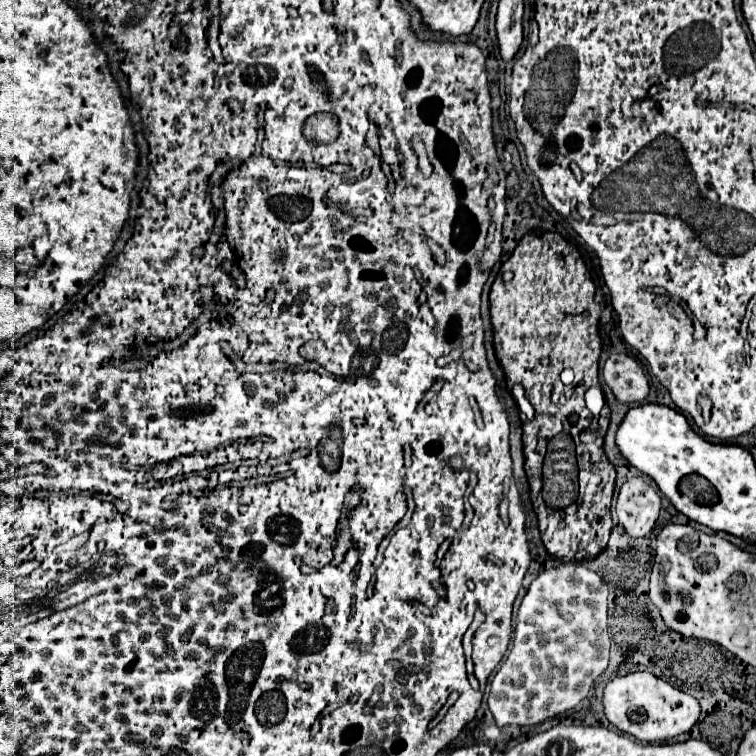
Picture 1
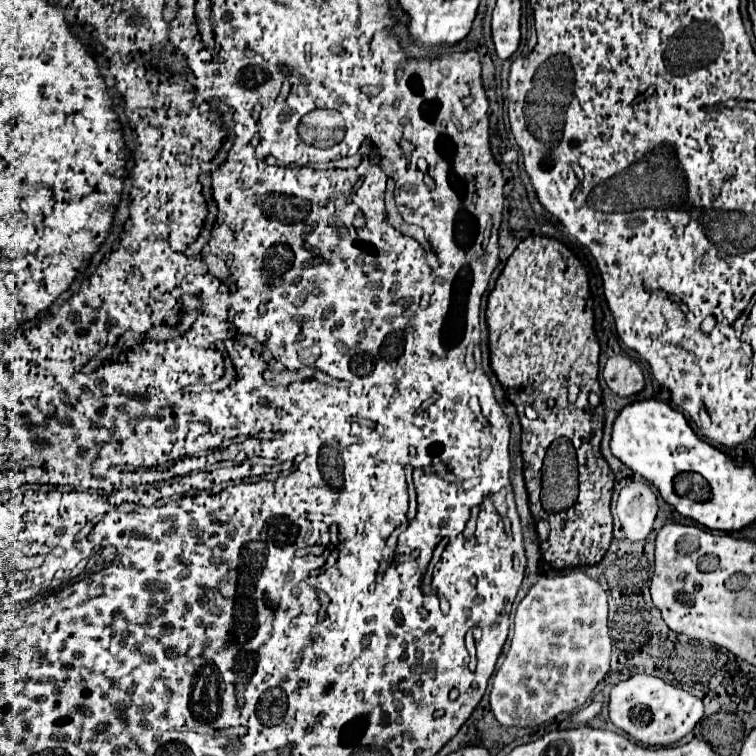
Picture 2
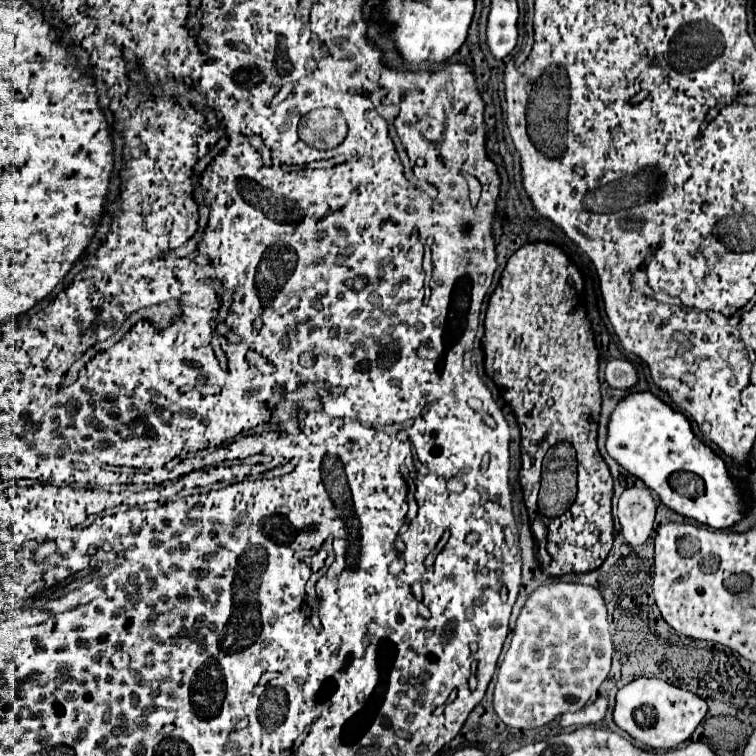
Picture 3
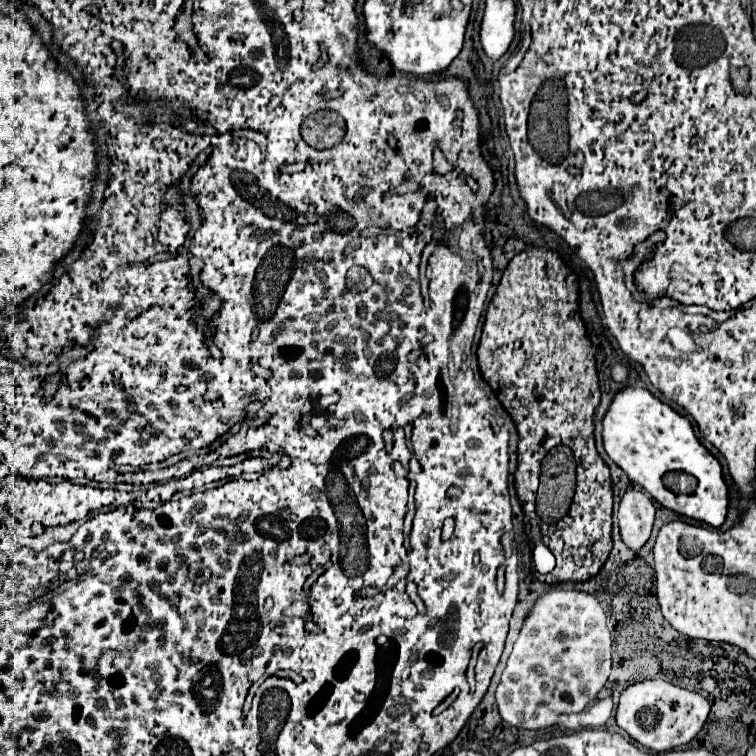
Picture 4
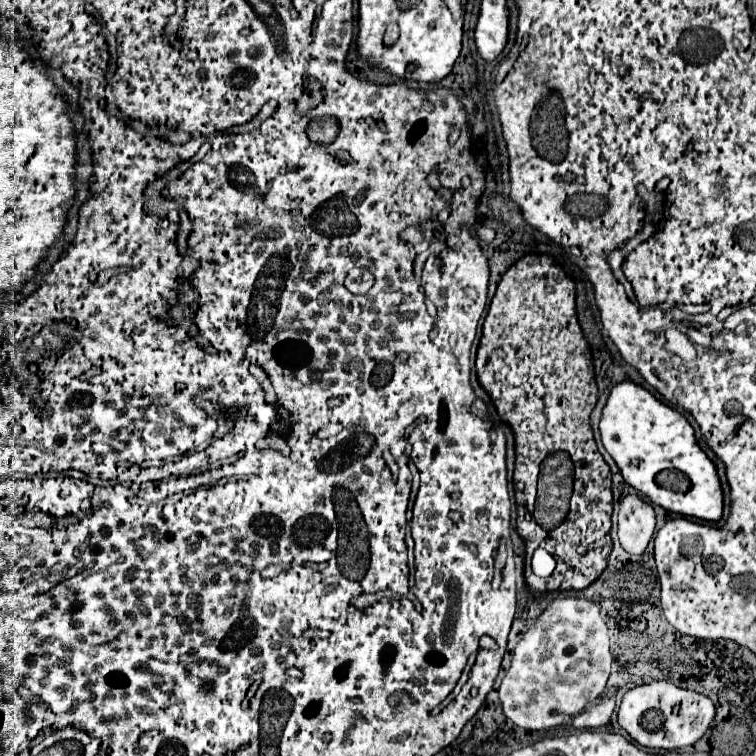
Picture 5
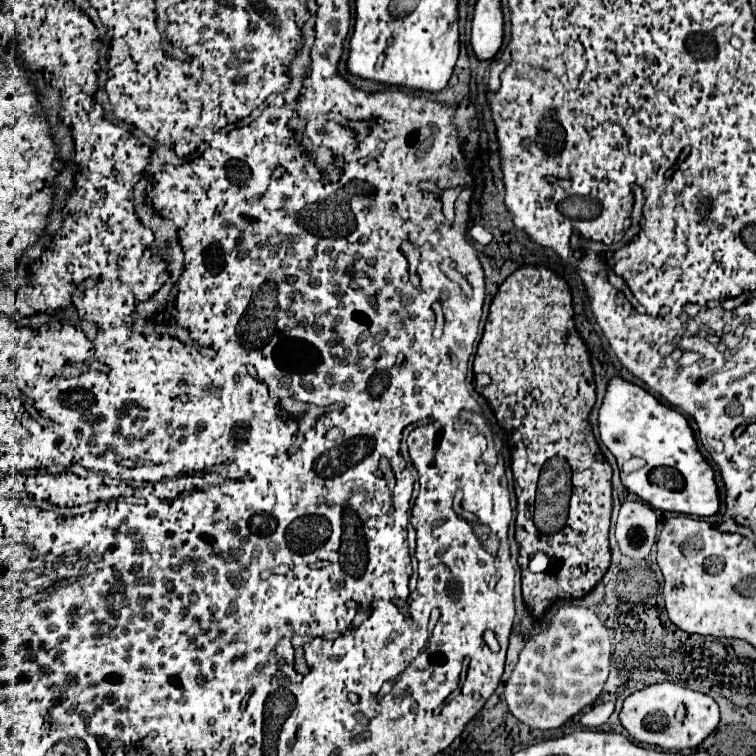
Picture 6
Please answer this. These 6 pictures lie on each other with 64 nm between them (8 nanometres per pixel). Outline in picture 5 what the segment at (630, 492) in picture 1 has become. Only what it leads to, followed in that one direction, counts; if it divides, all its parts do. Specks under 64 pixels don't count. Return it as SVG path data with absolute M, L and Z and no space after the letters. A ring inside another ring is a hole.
M628 494L620 502L618 512L618 538L628 554L642 556L648 542L654 536L656 514L650 502L642 500L638 494Z

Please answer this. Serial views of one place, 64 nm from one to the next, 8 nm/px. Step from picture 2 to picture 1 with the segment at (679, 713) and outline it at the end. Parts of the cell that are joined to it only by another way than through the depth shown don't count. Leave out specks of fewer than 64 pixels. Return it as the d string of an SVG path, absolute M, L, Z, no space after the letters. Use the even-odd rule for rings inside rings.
M634 672L628 676L614 678L606 686L604 714L618 730L632 734L644 744L658 744L690 732L690 728L700 718L700 702L690 694L672 688L668 682L656 678L650 672Z

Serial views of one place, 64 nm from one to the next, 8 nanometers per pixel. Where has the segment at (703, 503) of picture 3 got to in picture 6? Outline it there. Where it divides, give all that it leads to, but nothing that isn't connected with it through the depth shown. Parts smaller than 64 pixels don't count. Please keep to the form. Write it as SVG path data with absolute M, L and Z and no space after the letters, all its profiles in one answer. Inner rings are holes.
M614 376L608 382L606 396L600 406L598 428L600 440L616 456L618 466L634 456L646 460L642 470L622 476L622 484L628 492L636 494L658 510L690 516L712 516L718 512L720 500L714 482L714 470L698 452L688 420L674 408L658 402L644 388Z

